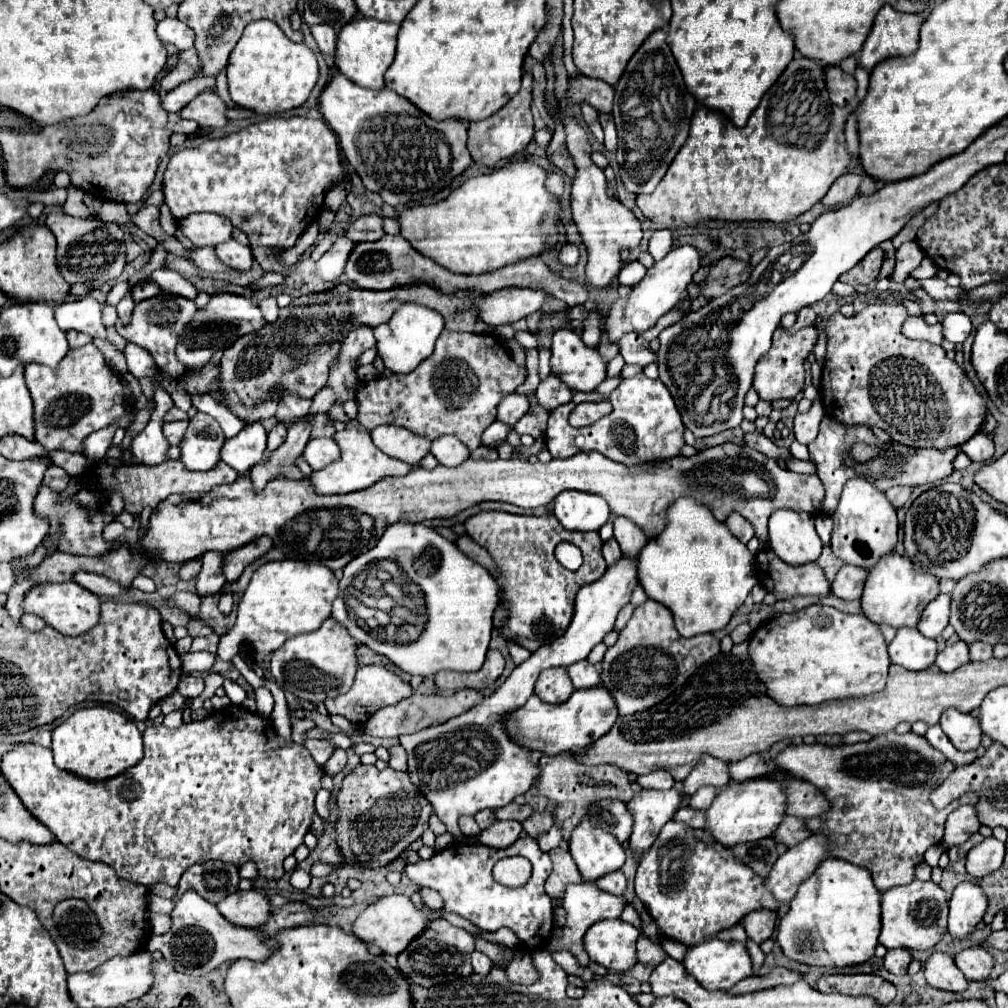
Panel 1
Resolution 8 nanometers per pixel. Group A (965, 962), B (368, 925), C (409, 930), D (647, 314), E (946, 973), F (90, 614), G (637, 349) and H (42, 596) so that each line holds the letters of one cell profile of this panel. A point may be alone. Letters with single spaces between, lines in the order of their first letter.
A
B C
D
E
F H
G

